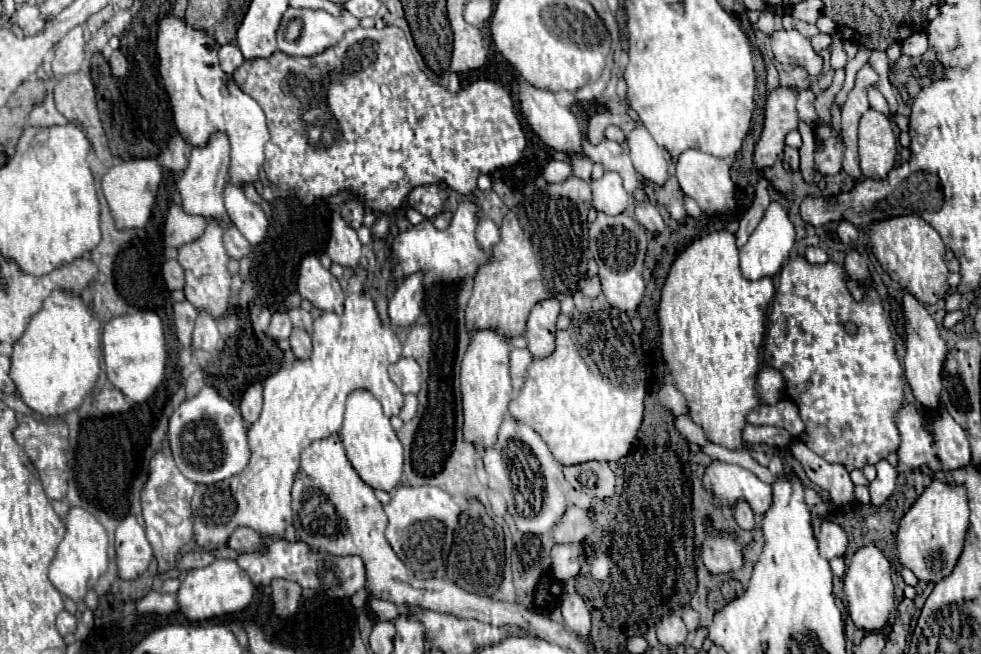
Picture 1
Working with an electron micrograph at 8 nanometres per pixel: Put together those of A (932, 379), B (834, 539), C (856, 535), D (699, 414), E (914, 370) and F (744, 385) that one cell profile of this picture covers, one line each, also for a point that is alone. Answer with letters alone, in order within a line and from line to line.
A E
B
C
D F

